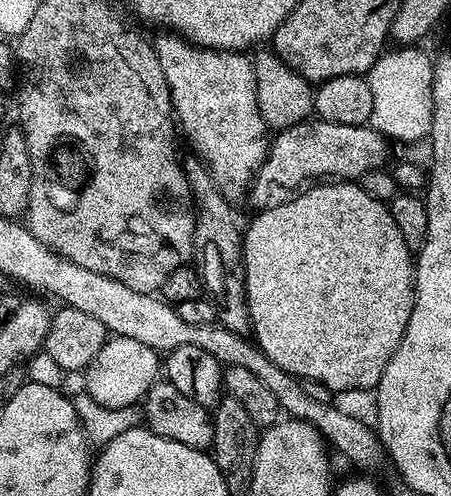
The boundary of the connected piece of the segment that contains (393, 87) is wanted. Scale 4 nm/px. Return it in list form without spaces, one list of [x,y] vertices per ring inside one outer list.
[[[421,46],[398,47],[397,56],[383,54],[371,65],[367,79],[371,86],[373,109],[369,124],[382,136],[393,140],[424,141],[433,121],[433,60]]]

